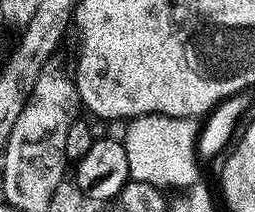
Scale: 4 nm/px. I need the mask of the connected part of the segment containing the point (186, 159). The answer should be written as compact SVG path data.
M160 114L133 118L123 136L131 179L144 181L153 187L180 189L193 187L201 178L198 169L197 139L199 122L193 118L176 118Z

